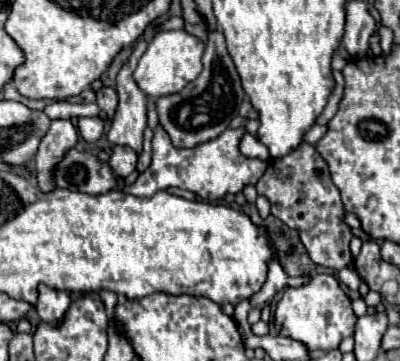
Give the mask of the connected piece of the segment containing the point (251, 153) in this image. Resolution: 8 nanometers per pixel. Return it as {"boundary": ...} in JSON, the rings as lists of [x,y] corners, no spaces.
{"boundary":[[[244,133],[244,137],[240,139],[240,153],[244,157],[258,157],[258,159],[268,161],[268,149],[262,147],[262,143],[250,133]]]}

